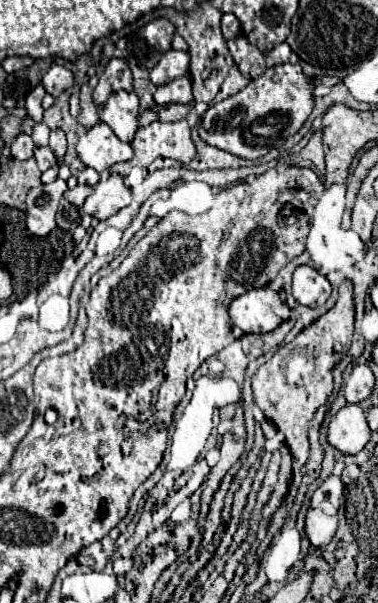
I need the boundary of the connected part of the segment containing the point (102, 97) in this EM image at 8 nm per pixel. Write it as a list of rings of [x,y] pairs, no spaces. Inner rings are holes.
[[[111,59],[107,67],[103,69],[99,83],[93,91],[93,103],[97,105],[97,109],[101,109],[105,101],[109,99],[109,95],[121,89],[133,91],[133,75],[131,75],[129,65],[123,59]]]

